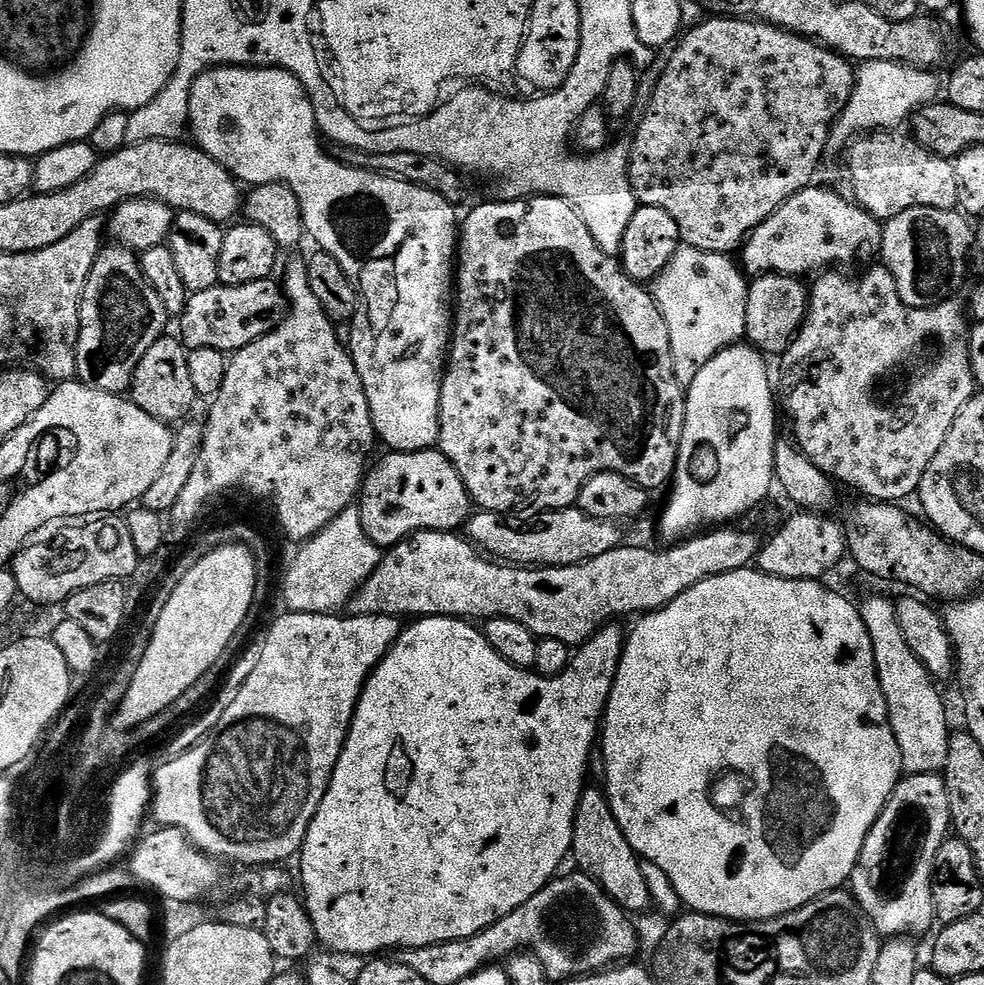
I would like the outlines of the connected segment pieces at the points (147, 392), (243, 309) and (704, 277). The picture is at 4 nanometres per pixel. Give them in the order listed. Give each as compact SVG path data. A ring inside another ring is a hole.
M171 334L161 336L158 342L154 342L154 346L150 346L150 350L146 350L142 362L138 362L134 370L130 389L130 399L133 404L146 410L150 418L160 420L169 426L183 421L187 417L184 415L198 403L196 391L190 379L189 349L175 335L172 336Z
M269 278L258 282L246 282L237 288L229 284L220 284L210 290L191 293L186 302L186 310L178 318L179 339L189 349L218 350L225 354L231 354L250 346L250 342L270 334L270 330L274 330L284 321L284 316L288 312L288 300L284 297L284 289L277 281L276 284L274 281L275 279Z
M682 246L651 281L650 291L662 318L666 318L666 330L670 330L674 374L682 386L692 384L694 378L698 378L698 370L702 370L710 358L745 339L750 280L741 265L732 259L723 252Z

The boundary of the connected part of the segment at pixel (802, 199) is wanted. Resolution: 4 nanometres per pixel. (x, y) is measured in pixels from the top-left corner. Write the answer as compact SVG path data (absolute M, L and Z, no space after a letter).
M809 186L794 194L794 198L778 206L762 226L748 235L742 245L742 268L749 277L777 272L783 276L808 278L825 270L847 269L847 264L868 266L875 261L872 259L880 256L884 233L881 221L847 195L839 196L828 188L816 187Z

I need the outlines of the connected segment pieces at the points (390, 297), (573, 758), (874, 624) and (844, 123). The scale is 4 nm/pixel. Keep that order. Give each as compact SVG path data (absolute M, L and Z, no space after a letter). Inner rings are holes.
M209 68L194 82L190 90L190 106L188 107L188 123L191 139L207 154L221 164L224 169L244 186L257 184L288 184L294 194L298 194L298 202L302 206L302 218L309 237L316 239L315 247L319 251L330 254L346 270L346 274L356 285L356 294L362 305L356 309L356 317L350 322L352 326L352 342L350 351L352 361L358 370L358 378L362 378L362 386L366 390L366 402L370 402L370 414L376 427L376 435L394 452L427 452L437 447L440 439L440 382L444 379L444 370L450 351L452 326L454 323L454 265L458 260L458 216L457 209L446 198L434 194L434 190L426 190L422 186L414 186L405 180L396 180L393 176L383 176L377 172L367 172L361 168L351 168L343 164L335 155L327 156L320 145L322 133L316 126L316 115L312 99L306 89L300 85L300 79L284 68Z
M426 616L413 619L409 624L412 625L401 631L392 649L364 684L356 712L352 715L352 728L332 772L332 780L298 853L300 884L304 887L302 899L310 914L310 922L314 922L316 939L323 947L325 944L348 956L372 958L387 953L384 952L387 948L403 950L451 940L468 940L494 922L506 918L506 914L518 910L518 906L530 902L530 898L534 898L534 894L538 894L538 890L545 888L561 871L560 863L569 859L572 850L574 818L580 795L586 787L584 775L588 772L588 755L602 728L604 708L612 693L612 683L618 674L626 639L625 629L620 629L619 623L609 622L595 632L587 644L575 649L565 672L546 677L539 676L535 670L506 662L506 658L490 646L483 631L463 618Z
M868 596L864 604L859 605L862 622L866 622L866 630L874 642L874 662L878 670L878 678L882 686L882 694L886 694L886 706L890 714L890 726L894 730L894 738L898 738L898 750L902 754L902 766L904 772L913 776L922 774L943 773L946 766L946 754L948 753L948 712L944 709L944 700L940 697L937 681L932 675L914 658L914 650L906 643L906 637L902 635L902 626L898 626L898 614L895 603L884 596Z
M863 61L856 68L856 85L850 94L850 102L840 112L838 117L832 123L832 132L828 136L827 155L840 156L845 155L846 149L852 141L869 133L882 132L885 130L896 130L901 127L900 123L907 121L912 113L917 112L920 108L927 108L929 104L937 103L939 94L942 92L942 80L936 77L935 71L926 68L915 68L909 64L899 64L898 62L870 62Z

